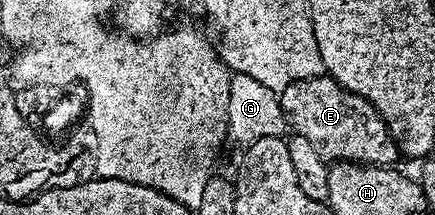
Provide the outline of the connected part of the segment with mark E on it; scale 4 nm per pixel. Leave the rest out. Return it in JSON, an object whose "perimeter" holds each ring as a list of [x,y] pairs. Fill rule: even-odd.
{"perimeter":[[[329,76],[309,78],[299,82],[289,82],[278,94],[278,103],[286,117],[287,127],[293,133],[304,136],[316,148],[316,152],[328,164],[335,162],[363,162],[366,166],[393,167],[400,151],[394,142],[390,130],[382,122],[382,117],[376,112],[368,100],[358,98],[350,90],[345,90],[339,82]]]}

